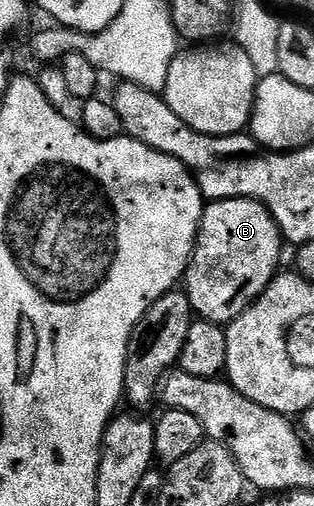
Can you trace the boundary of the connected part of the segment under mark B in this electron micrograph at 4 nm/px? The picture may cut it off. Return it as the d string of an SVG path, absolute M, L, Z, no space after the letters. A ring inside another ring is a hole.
M215 199L202 210L197 243L183 290L197 319L228 325L249 308L278 274L283 236L273 215L254 199Z

